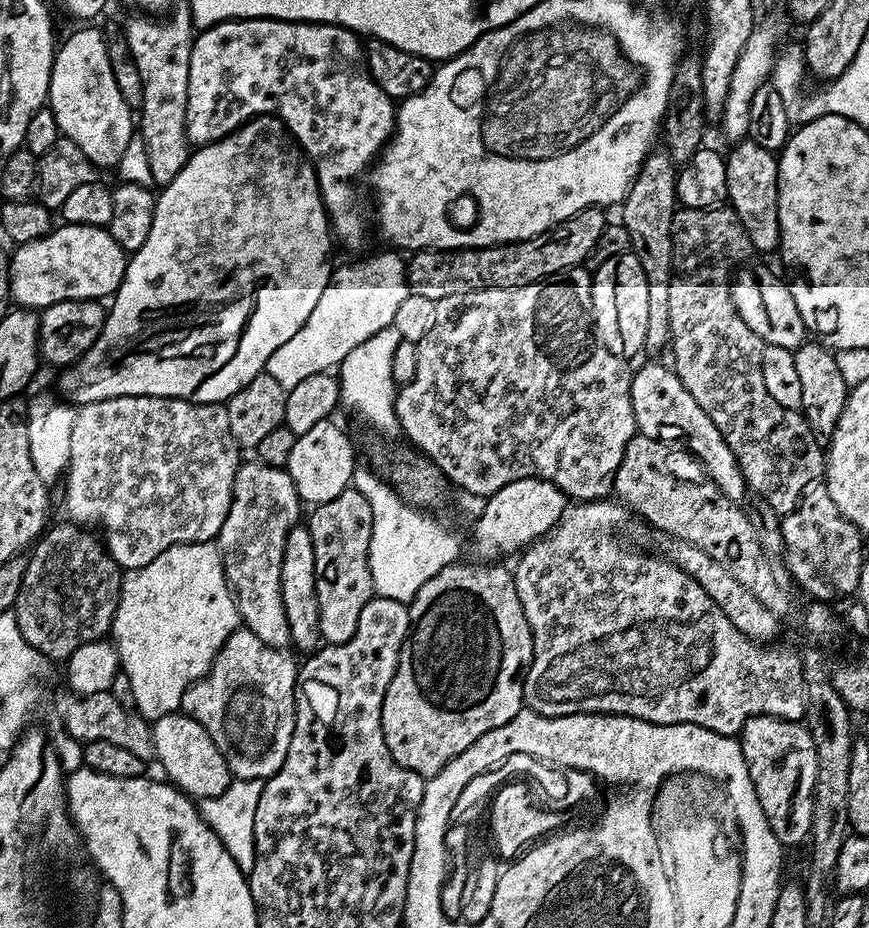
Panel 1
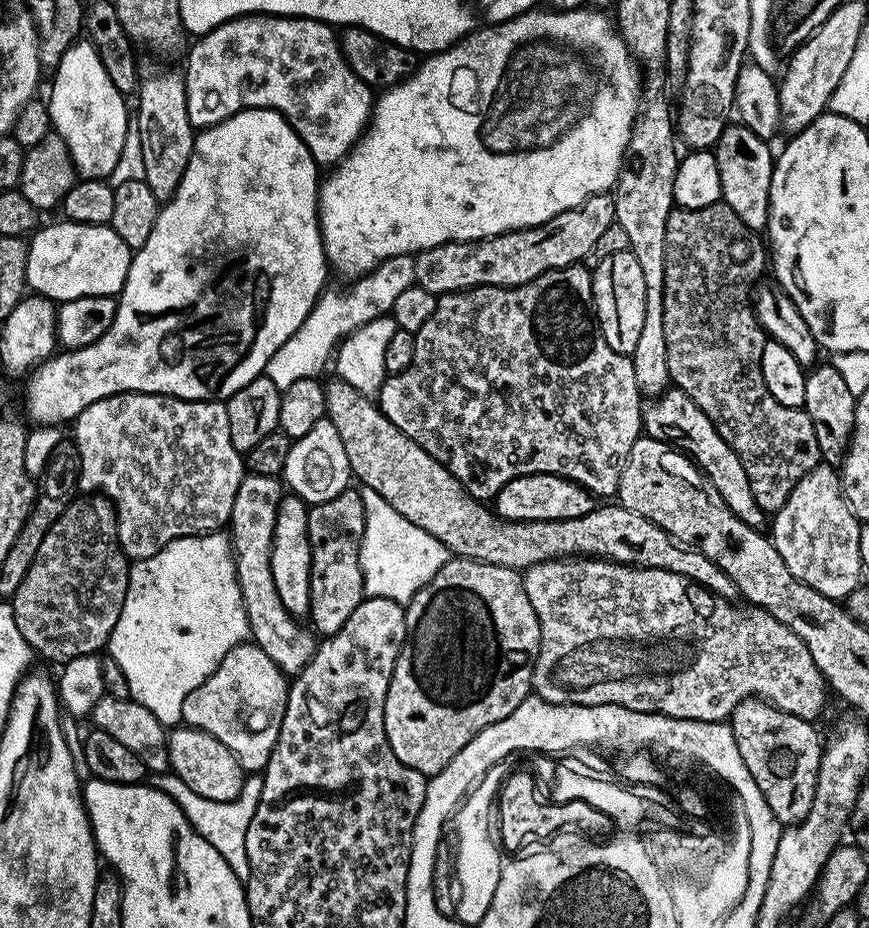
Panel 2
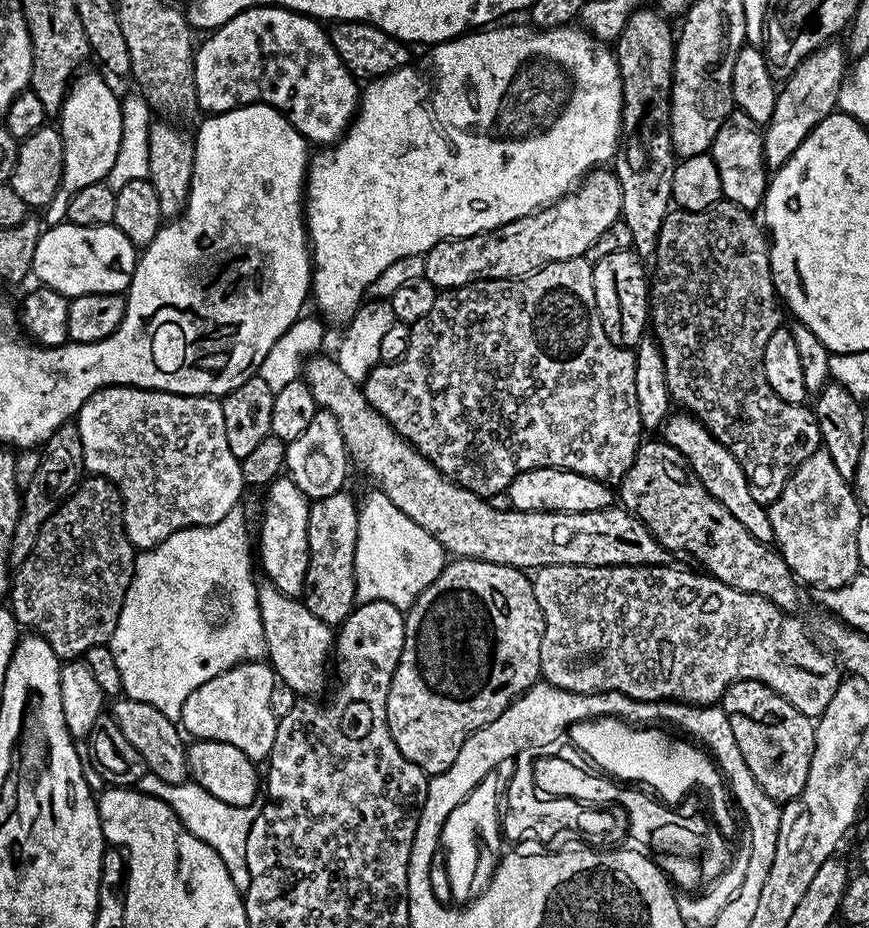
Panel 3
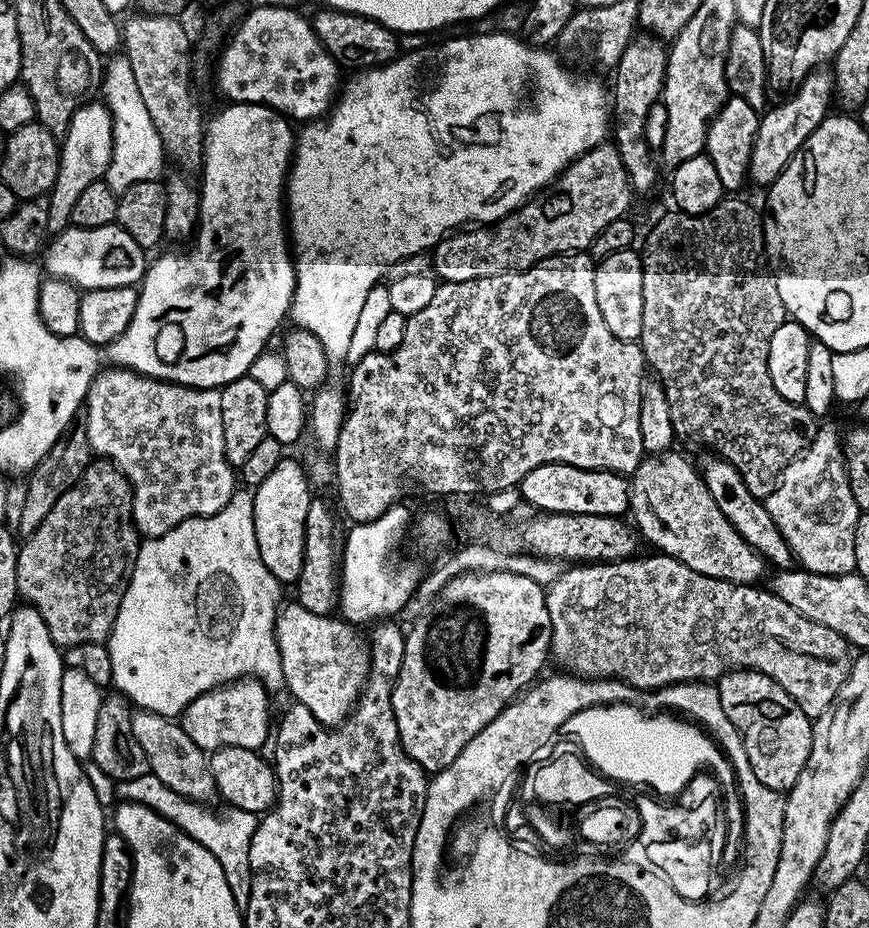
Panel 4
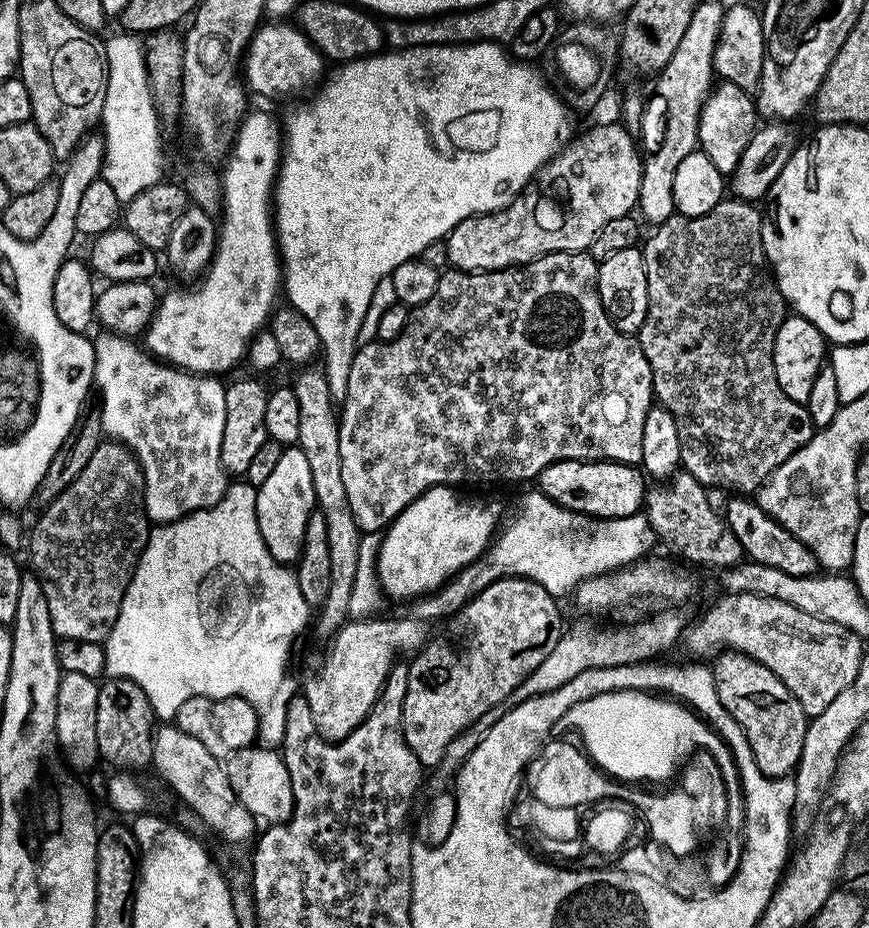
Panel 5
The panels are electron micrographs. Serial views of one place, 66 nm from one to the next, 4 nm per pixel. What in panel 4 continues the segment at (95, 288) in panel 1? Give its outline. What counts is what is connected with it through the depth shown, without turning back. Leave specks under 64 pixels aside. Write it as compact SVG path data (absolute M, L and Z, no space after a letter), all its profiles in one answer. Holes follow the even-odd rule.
M117 223L97 228L69 226L57 231L51 237L43 256L42 268L49 277L69 280L81 290L136 286L143 281L146 271L145 249L140 248L132 235L122 230Z

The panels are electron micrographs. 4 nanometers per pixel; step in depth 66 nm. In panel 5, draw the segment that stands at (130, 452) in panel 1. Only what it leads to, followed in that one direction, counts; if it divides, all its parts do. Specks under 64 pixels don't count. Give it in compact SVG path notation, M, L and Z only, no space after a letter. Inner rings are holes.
M103 334L104 336L95 337L94 347L96 350L96 375L94 377L95 391L100 391L100 431L109 441L125 444L125 446L136 455L136 460L140 468L144 471L144 515L148 517L153 525L172 524L180 520L183 516L188 516L198 510L206 510L214 506L221 498L222 494L228 489L230 483L229 473L224 471L220 465L222 458L222 430L226 430L226 394L225 385L219 384L217 377L212 374L193 374L185 372L183 368L171 367L149 354L143 347L140 348L131 339L115 334Z

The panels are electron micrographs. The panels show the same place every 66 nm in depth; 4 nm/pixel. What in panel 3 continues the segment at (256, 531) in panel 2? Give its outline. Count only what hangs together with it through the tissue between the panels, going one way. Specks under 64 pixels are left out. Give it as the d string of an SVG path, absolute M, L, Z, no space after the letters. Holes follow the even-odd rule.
M261 583L256 593L267 663L272 665L279 683L297 692L297 697L315 697L315 692L324 688L324 675L330 672L330 657L334 652L333 629L326 622L314 618L299 599L279 592L270 583Z

